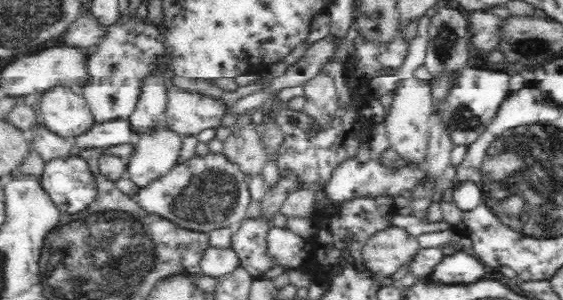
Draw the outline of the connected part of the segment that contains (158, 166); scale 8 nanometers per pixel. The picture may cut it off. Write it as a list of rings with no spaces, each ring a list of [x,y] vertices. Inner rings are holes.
[[[163,124],[153,133],[135,135],[133,145],[136,148],[134,149],[134,153],[127,159],[126,177],[131,179],[139,188],[149,185],[149,183],[152,183],[152,181],[155,181],[161,175],[165,175],[167,171],[177,165],[182,149],[182,142],[182,137],[169,129],[165,129]]]

